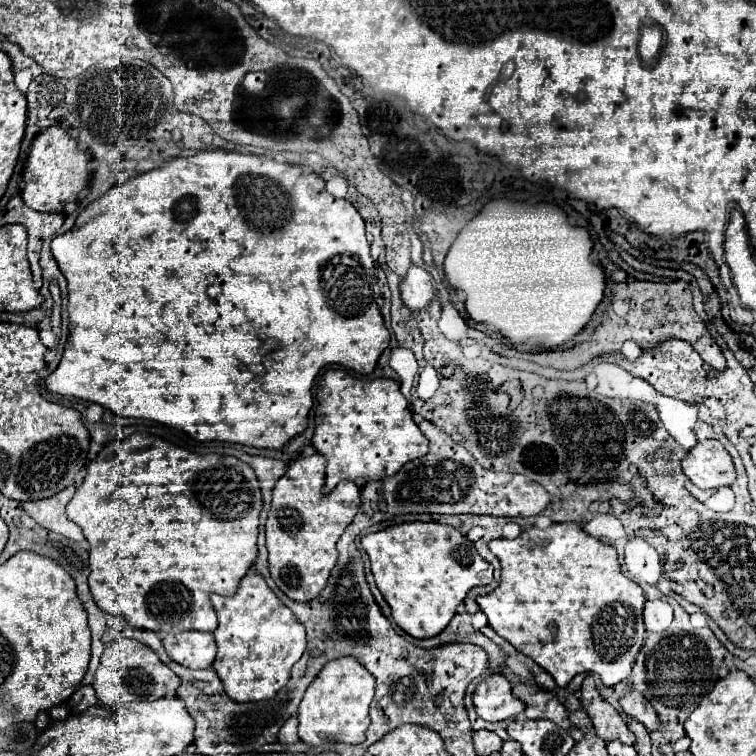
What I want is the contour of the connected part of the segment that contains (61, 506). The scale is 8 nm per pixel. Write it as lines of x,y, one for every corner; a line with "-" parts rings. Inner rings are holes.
71,485
53,497
47,497
41,501
25,501
25,503
21,503
21,507
25,509
25,513
29,517
33,517
45,529
51,529
63,537
73,539
73,541
81,541
83,533
79,529
79,525
71,523
65,515
65,505
73,497
73,493
75,493
75,487

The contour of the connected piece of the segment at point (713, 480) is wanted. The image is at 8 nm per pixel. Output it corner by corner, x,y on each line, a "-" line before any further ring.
717,439
697,443
683,459
683,471
701,489
727,487
737,479
733,459

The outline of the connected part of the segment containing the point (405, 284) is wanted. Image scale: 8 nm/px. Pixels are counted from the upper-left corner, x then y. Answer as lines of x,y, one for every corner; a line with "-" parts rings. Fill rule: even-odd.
413,265
407,277
401,281
401,297
403,297
405,307
409,307
411,311
421,311
429,307
429,303
435,297
431,273
423,267

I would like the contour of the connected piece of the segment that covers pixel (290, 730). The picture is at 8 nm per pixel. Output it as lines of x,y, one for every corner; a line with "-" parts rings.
295,715
289,717
283,723
283,727
279,729
277,739
279,739
279,743
295,743
295,741
299,741
299,737
297,737
297,717

